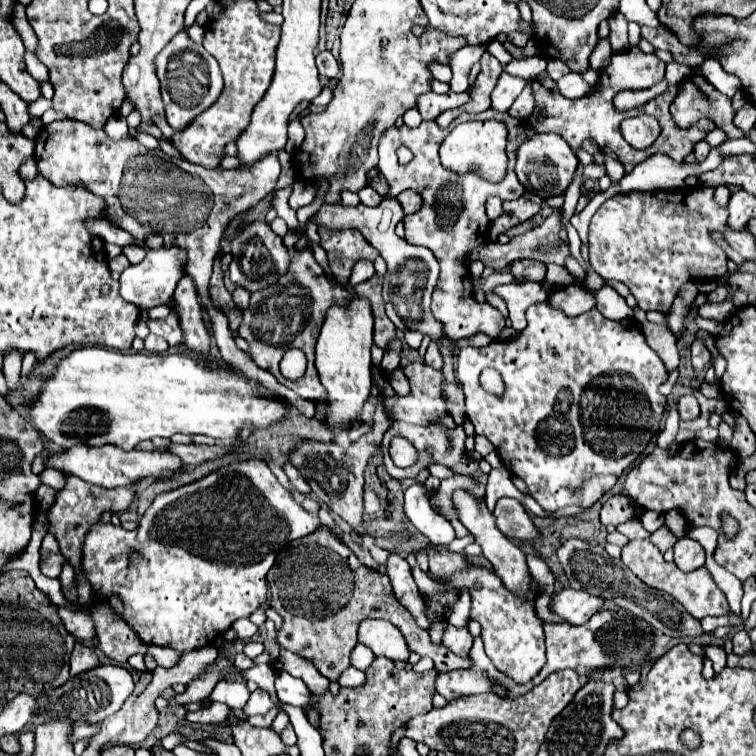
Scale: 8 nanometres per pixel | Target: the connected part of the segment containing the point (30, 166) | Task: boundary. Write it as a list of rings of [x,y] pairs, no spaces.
[[[28,158],[28,160],[24,160],[22,162],[22,166],[20,166],[20,178],[24,178],[24,180],[34,180],[36,178],[36,172],[38,172],[38,166],[36,166],[36,160],[34,158]]]

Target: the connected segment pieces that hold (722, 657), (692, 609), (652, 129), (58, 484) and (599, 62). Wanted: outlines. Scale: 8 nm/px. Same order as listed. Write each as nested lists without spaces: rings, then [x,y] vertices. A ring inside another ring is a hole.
[[[706,646],[704,650],[706,650],[706,656],[714,664],[714,674],[718,676],[724,670],[724,666],[726,666],[726,652],[724,652],[724,648],[720,648],[720,646]]]
[[[650,538],[644,540],[630,540],[622,548],[622,562],[650,588],[664,590],[670,596],[674,596],[694,618],[704,618],[704,616],[722,616],[730,612],[730,606],[726,602],[724,592],[716,586],[712,574],[706,568],[698,568],[694,572],[682,572],[674,562],[666,562],[662,558],[662,552],[652,544]]]
[[[636,116],[622,122],[622,136],[634,148],[648,148],[660,134],[660,124],[650,116]]]
[[[46,468],[38,478],[40,478],[42,484],[46,484],[46,486],[50,486],[50,488],[54,488],[54,490],[62,490],[64,484],[66,484],[64,474],[58,472],[58,470],[54,470],[54,468]]]
[[[600,40],[600,44],[594,48],[594,52],[590,56],[590,68],[596,70],[596,72],[600,72],[610,62],[610,56],[612,56],[610,42],[608,40]]]

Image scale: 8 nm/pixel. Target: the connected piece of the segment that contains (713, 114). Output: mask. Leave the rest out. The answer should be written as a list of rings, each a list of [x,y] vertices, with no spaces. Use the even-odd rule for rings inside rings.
[[[688,76],[682,80],[682,84],[678,86],[678,96],[672,100],[672,116],[694,116],[694,120],[700,118],[710,118],[716,122],[718,128],[722,128],[728,138],[742,138],[744,132],[740,128],[734,126],[734,116],[736,110],[732,108],[732,100],[724,94],[720,94],[704,76]]]

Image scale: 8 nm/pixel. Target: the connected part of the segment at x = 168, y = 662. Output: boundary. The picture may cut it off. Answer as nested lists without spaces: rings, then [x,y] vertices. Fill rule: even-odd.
[[[148,646],[148,654],[156,658],[158,666],[172,666],[178,662],[178,656],[180,656],[180,652],[172,648],[164,648],[164,646]]]

